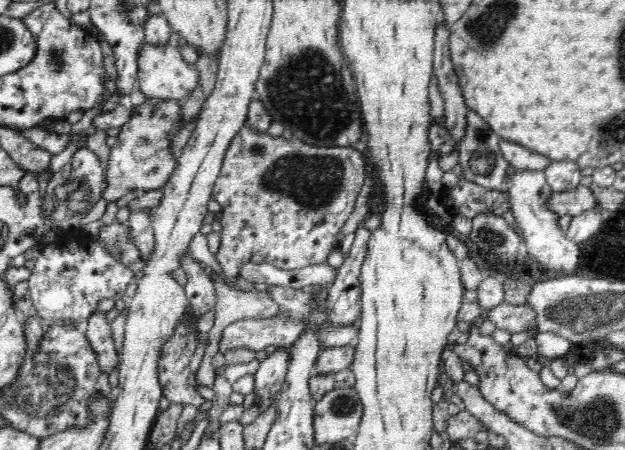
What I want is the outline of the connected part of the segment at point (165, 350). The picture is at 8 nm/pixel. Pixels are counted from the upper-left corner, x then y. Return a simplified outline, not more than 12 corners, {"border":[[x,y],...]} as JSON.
{"border":[[178,321],[160,348],[157,372],[171,403],[204,405],[190,386],[198,335]]}

